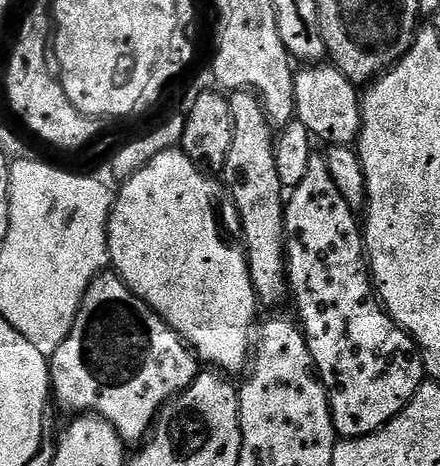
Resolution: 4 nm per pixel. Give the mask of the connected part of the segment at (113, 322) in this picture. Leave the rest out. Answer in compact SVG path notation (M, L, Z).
M104 271L91 280L81 299L73 327L69 335L65 335L65 343L61 343L49 358L49 364L54 404L56 401L70 415L105 418L124 443L142 442L152 432L159 410L171 398L188 389L201 372L201 362L187 342L178 337L166 321L154 313L114 271Z

